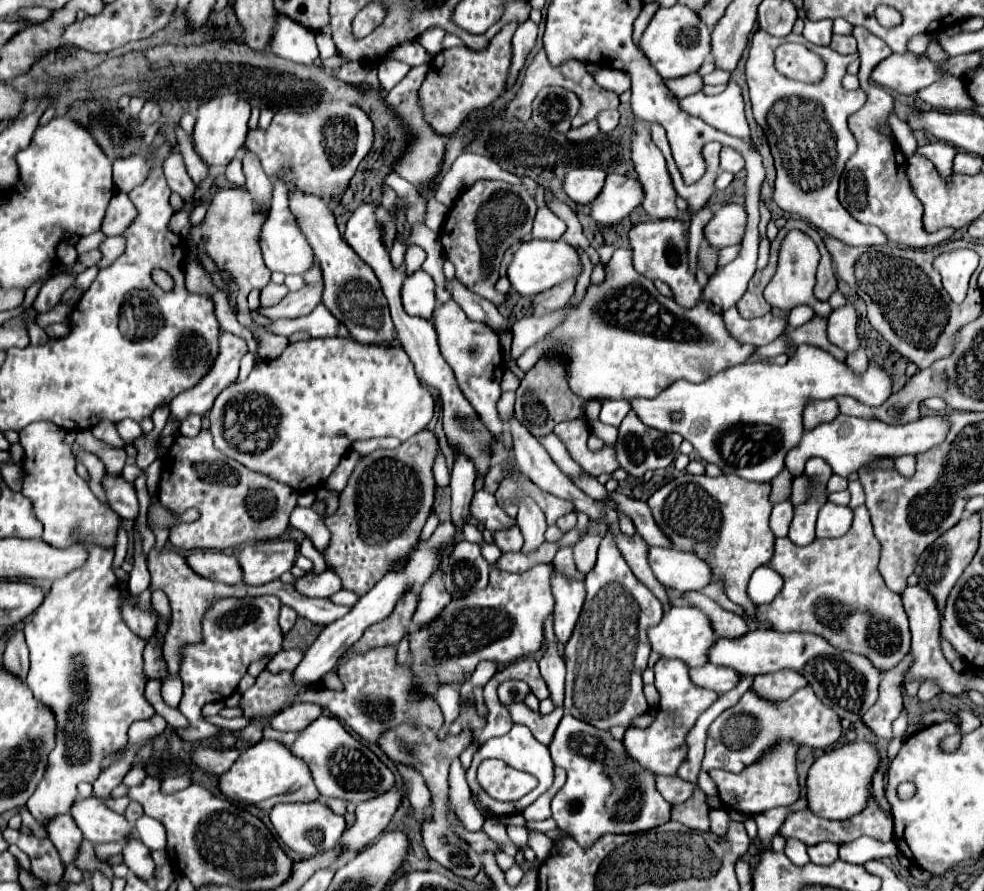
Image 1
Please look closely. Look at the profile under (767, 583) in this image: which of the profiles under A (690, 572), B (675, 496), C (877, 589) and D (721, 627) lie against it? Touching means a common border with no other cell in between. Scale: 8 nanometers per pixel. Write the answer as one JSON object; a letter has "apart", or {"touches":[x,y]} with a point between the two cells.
{"A":"apart","B":{"touches":[748,582]},"C":{"touches":[779,589]},"D":"apart"}

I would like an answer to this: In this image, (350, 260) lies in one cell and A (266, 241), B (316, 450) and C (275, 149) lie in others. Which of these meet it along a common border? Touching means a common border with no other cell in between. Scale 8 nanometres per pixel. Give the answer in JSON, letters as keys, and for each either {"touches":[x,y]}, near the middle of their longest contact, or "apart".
{"A":{"touches":[298,226]},"B":{"touches":[367,343]},"C":{"touches":[308,192]}}

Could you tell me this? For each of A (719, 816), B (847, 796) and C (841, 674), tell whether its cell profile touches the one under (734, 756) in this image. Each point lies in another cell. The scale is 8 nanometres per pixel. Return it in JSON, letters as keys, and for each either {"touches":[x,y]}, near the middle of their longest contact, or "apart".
{"A":"apart","B":{"touches":[829,747]},"C":{"touches":[823,702]}}

